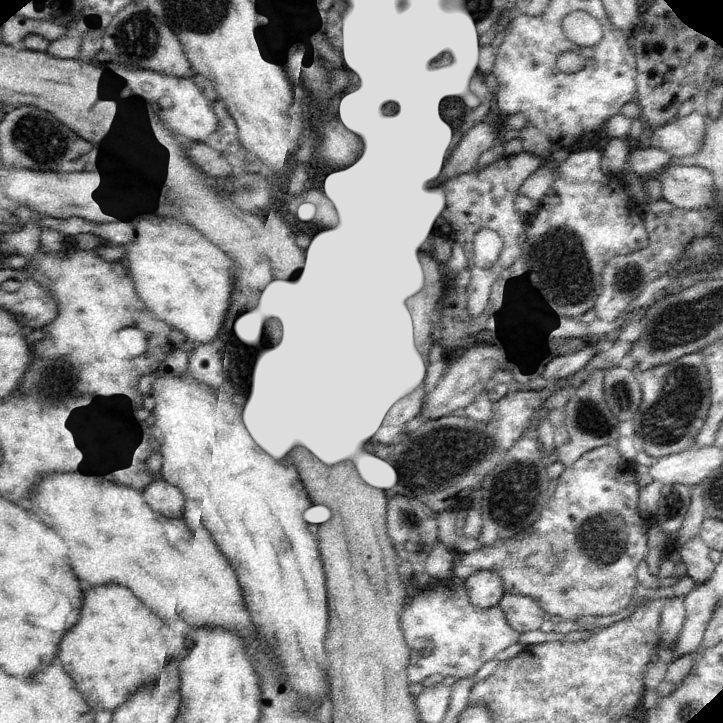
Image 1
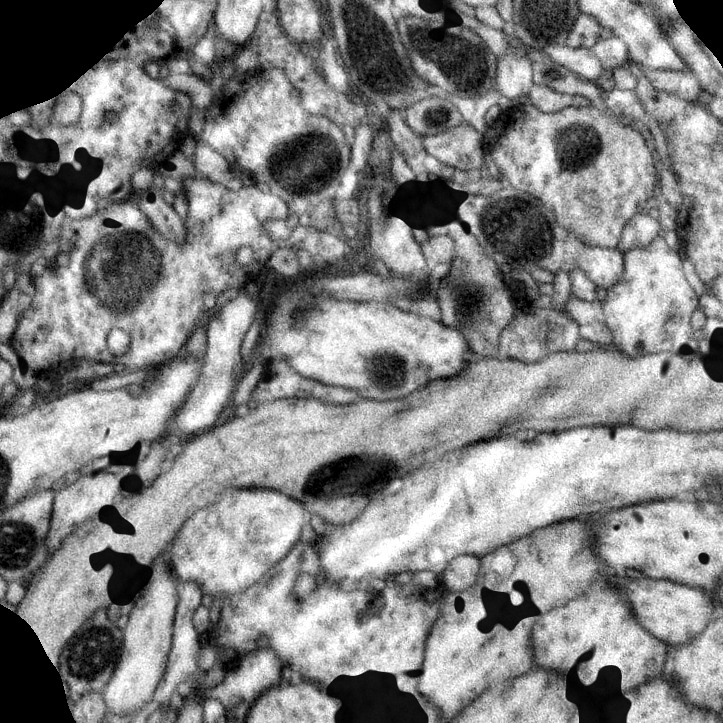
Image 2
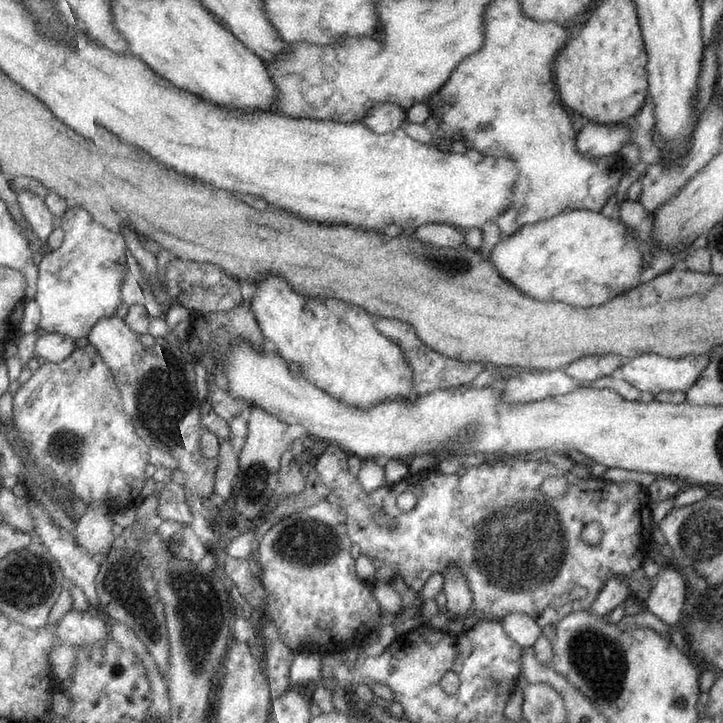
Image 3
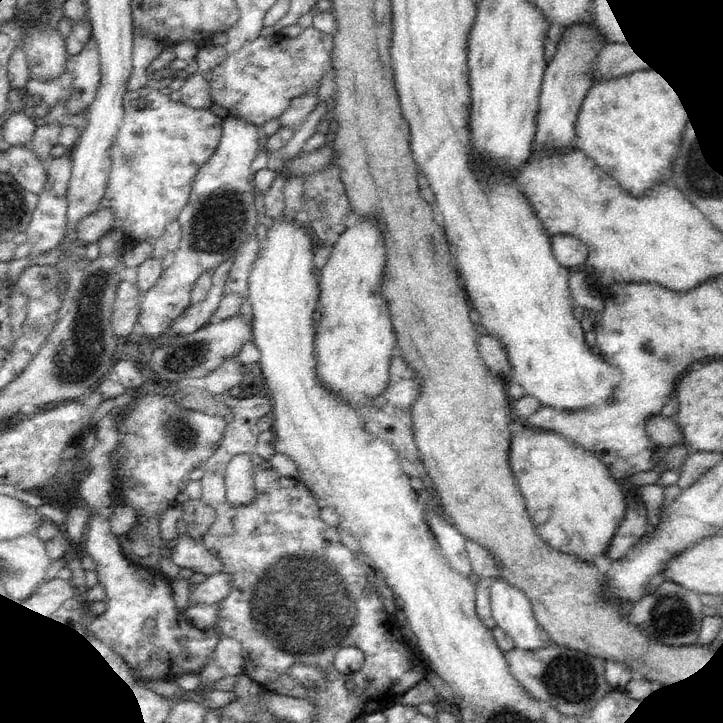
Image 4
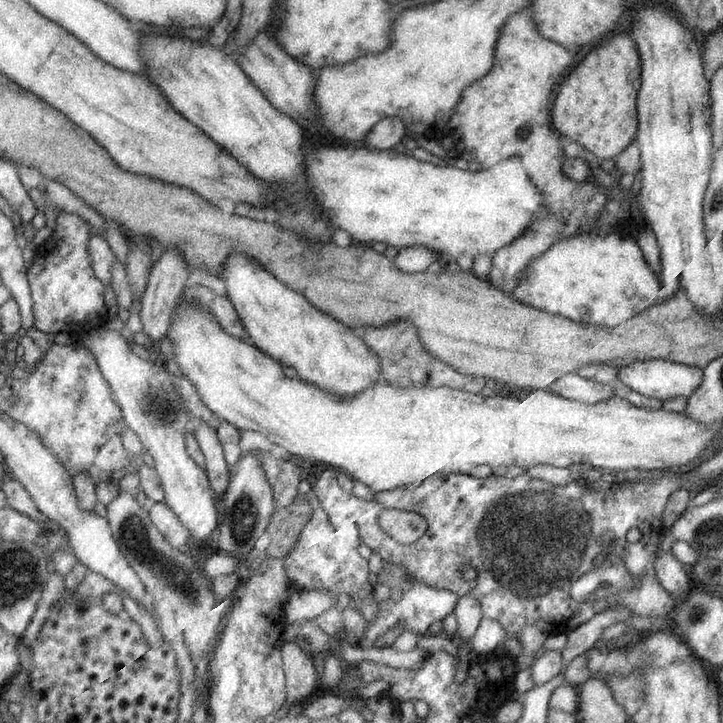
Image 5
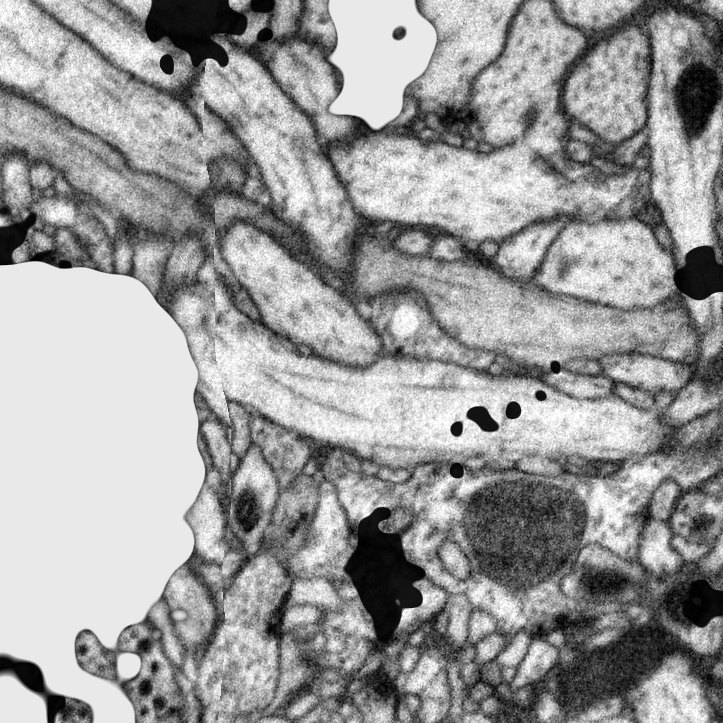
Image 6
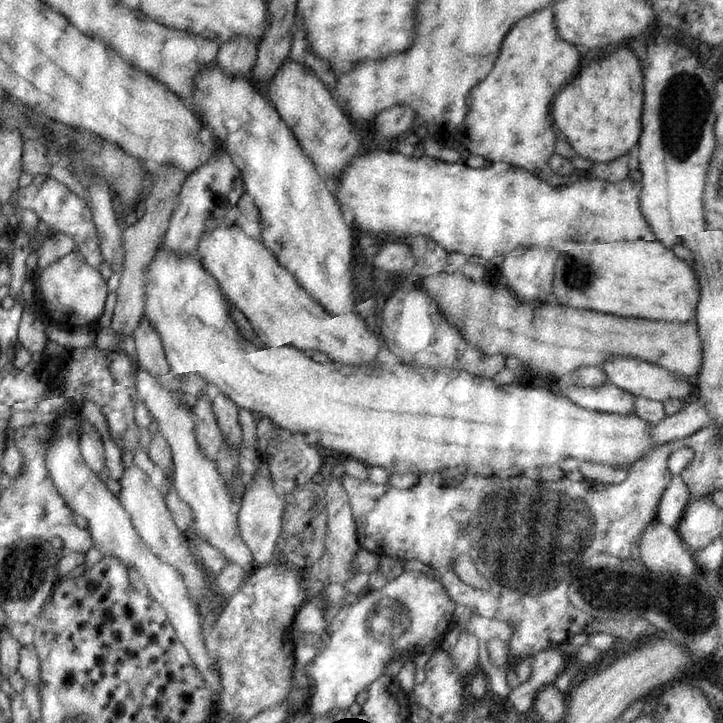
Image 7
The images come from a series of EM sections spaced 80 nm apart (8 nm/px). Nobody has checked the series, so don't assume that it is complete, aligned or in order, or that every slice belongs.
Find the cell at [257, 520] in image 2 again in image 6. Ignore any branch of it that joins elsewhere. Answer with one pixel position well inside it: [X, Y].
[617, 263]

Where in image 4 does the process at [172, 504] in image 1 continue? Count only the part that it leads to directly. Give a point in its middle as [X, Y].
[569, 252]

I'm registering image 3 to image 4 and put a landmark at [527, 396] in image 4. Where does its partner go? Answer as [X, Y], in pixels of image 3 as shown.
[483, 235]

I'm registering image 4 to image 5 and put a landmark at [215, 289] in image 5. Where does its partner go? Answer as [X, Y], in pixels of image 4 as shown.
[346, 203]

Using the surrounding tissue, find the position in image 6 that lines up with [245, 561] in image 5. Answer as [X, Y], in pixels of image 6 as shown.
[254, 541]

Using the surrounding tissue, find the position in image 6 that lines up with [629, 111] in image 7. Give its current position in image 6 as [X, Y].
[639, 96]

